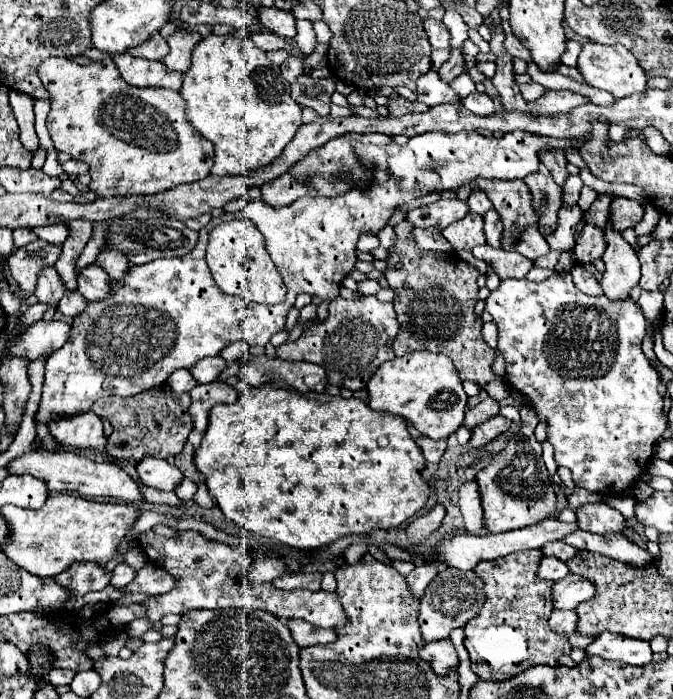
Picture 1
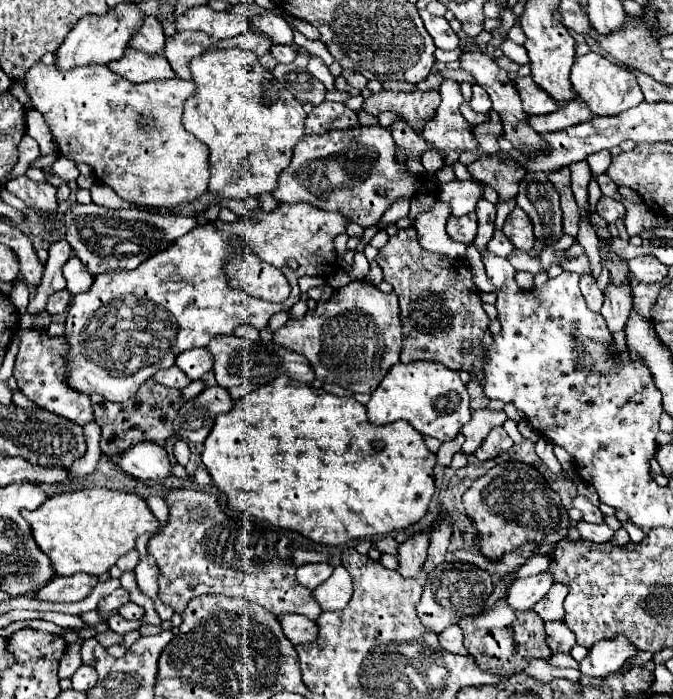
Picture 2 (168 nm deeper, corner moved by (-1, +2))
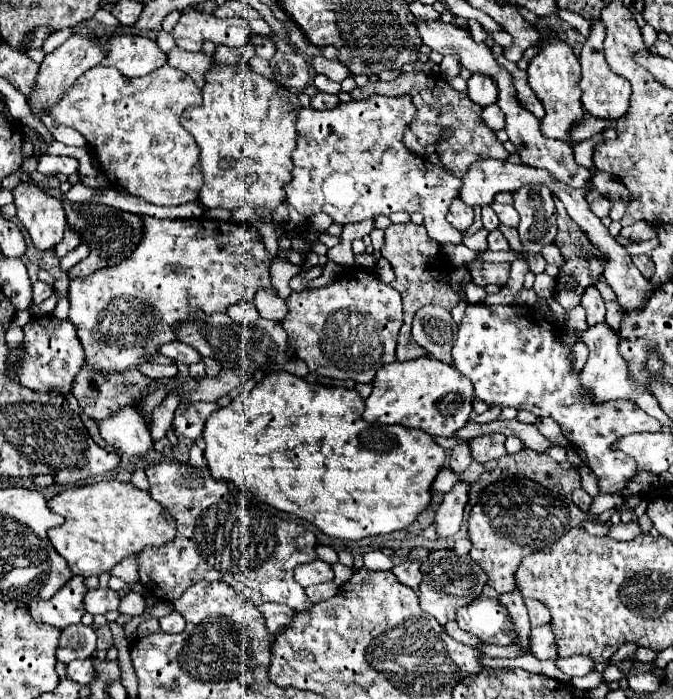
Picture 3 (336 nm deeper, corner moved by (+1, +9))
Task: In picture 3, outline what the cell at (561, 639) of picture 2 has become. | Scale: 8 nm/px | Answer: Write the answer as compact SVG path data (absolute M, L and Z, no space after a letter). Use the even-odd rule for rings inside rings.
M549 625L533 627L531 629L531 655L545 661L545 659L557 659L555 653L555 637L551 633Z

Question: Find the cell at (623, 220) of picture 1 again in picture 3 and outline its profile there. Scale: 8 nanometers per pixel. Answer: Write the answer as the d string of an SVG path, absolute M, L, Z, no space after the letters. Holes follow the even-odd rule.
M591 187L589 191L587 191L587 203L589 203L589 209L599 217L599 219L603 219L603 217L607 217L609 215L609 209L611 209L611 201L609 199L605 199L595 187Z

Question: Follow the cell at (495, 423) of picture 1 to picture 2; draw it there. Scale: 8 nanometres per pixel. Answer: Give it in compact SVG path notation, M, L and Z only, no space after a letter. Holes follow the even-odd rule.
M497 426L489 432L489 436L483 440L483 444L475 450L475 458L477 460L489 460L489 458L495 458L499 456L501 452L509 450L513 446L513 440L507 436L505 428L503 426Z

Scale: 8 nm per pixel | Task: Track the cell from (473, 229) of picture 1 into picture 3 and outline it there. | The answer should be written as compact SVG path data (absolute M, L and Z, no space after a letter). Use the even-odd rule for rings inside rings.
M455 199L455 201L451 203L449 213L447 213L447 221L449 221L455 229L459 229L459 231L463 233L463 231L467 231L467 227L473 223L473 209L467 207L467 205L463 205L461 199Z

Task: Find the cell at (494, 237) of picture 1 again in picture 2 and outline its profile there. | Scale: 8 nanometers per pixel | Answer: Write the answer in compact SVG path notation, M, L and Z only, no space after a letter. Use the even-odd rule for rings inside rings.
M495 230L495 234L493 234L491 242L487 244L487 248L489 248L489 252L493 252L495 256L501 256L501 258L507 258L515 250L513 244L509 242L509 238L501 230Z

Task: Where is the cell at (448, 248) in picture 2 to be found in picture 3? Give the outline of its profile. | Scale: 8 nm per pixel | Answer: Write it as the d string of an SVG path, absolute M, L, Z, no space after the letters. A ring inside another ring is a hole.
M371 95L369 99L361 101L349 101L339 103L333 109L317 111L317 109L301 109L297 113L297 147L293 151L293 179L287 183L287 203L297 209L301 215L311 217L315 213L327 213L333 223L347 225L347 223L359 223L365 219L373 219L377 215L391 215L395 211L419 211L425 217L425 229L431 239L435 239L441 245L447 243L461 243L463 233L457 229L451 229L445 215L449 211L451 201L459 195L461 179L451 177L445 169L439 165L433 165L431 161L413 155L403 145L403 133L415 119L417 109L411 103L411 97L383 97L383 95Z

